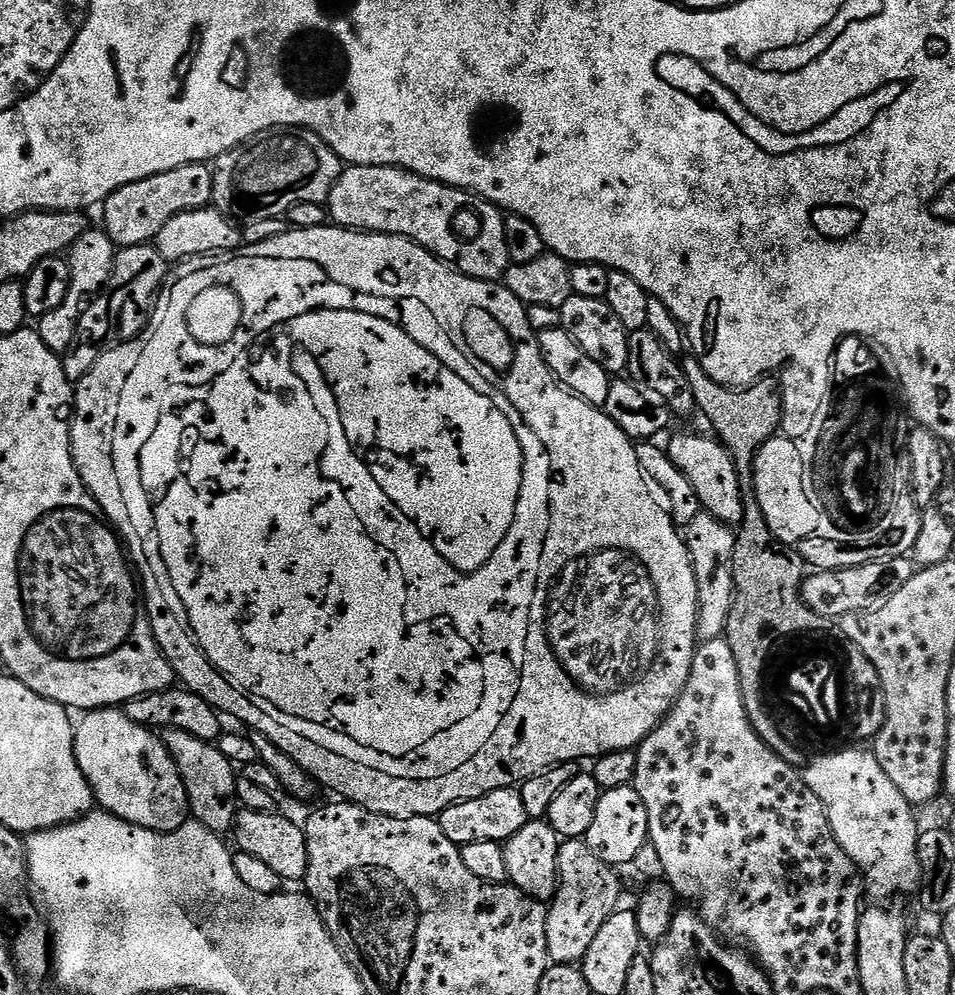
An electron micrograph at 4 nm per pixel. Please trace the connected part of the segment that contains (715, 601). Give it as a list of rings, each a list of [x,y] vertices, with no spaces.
[[[701,511],[686,530],[688,552],[692,556],[694,574],[698,582],[700,610],[698,636],[701,641],[718,640],[727,633],[732,603],[736,597],[734,586],[734,546],[736,532],[729,525],[718,522],[708,512]]]

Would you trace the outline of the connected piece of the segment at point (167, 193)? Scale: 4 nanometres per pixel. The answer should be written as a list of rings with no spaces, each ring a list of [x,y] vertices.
[[[207,163],[183,164],[174,170],[166,170],[162,174],[154,174],[150,178],[142,178],[142,182],[130,182],[104,201],[103,231],[116,245],[117,249],[152,244],[156,235],[174,218],[183,212],[207,208],[212,204],[214,178],[212,168]]]

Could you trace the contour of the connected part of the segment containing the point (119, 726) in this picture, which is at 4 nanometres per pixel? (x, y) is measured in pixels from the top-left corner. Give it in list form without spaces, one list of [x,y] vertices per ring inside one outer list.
[[[93,708],[84,721],[74,728],[76,737],[76,761],[90,786],[95,803],[105,812],[112,812],[118,818],[134,826],[149,828],[155,832],[173,832],[178,826],[188,823],[188,795],[178,774],[174,758],[166,750],[163,739],[150,727],[144,727],[129,718],[124,710],[111,708]]]

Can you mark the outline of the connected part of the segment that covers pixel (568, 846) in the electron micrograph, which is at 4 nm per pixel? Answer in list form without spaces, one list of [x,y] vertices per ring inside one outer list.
[[[583,839],[564,840],[560,845],[560,885],[556,888],[556,896],[548,908],[546,928],[546,946],[548,959],[552,964],[579,965],[583,961],[586,950],[590,950],[590,942],[594,942],[598,930],[602,930],[602,922],[610,918],[621,907],[620,880],[615,876],[613,865],[603,864],[590,850]]]

